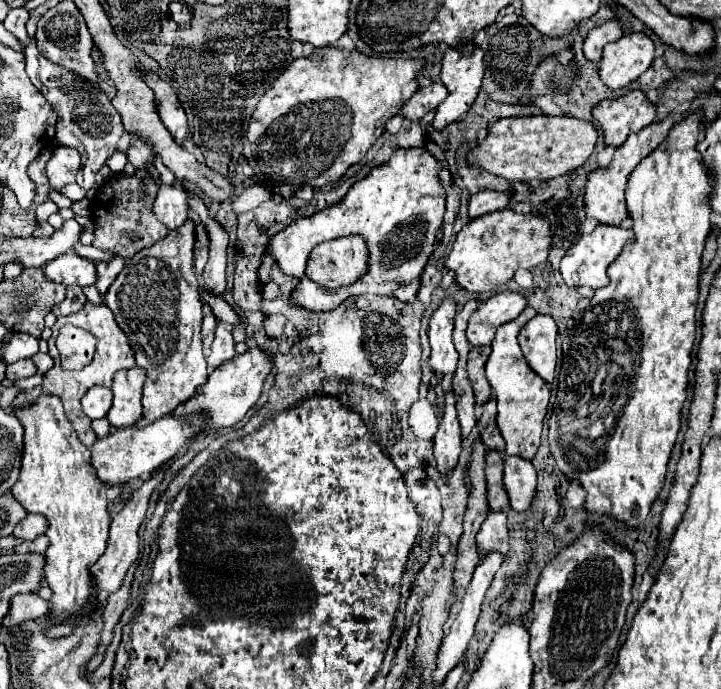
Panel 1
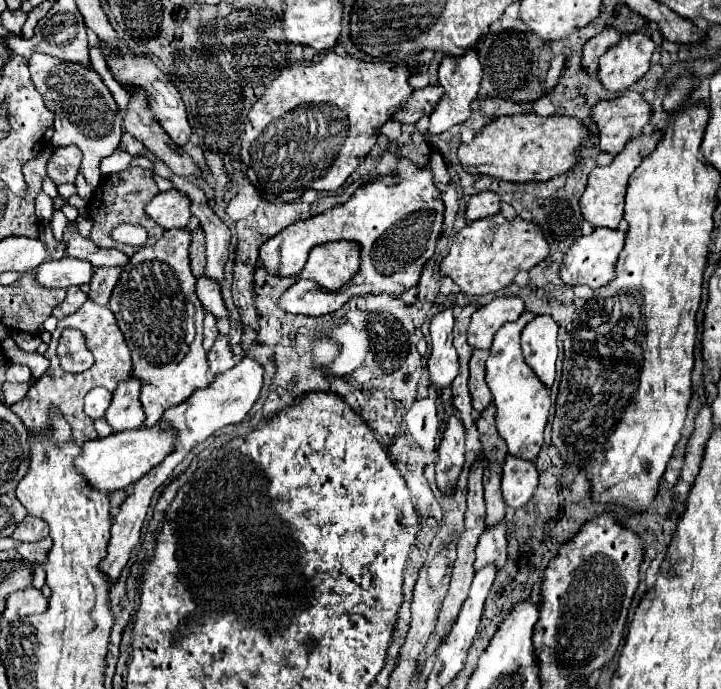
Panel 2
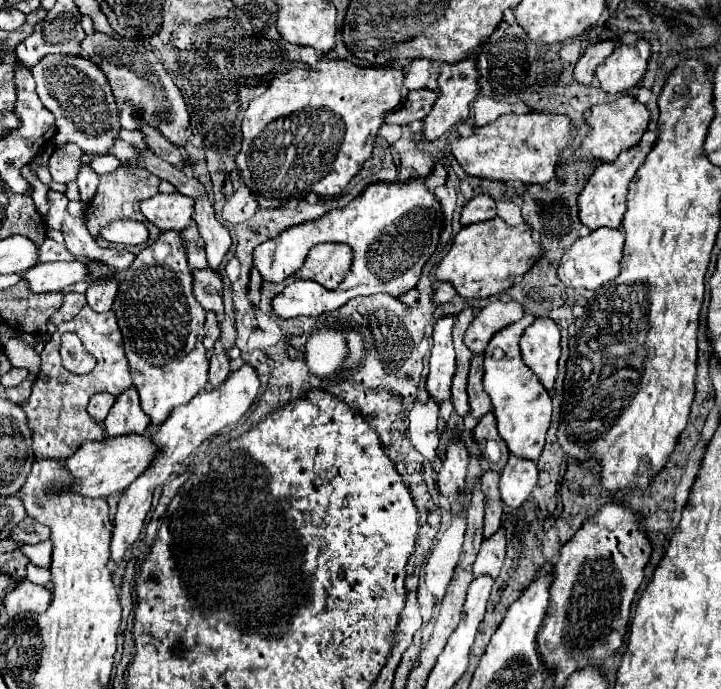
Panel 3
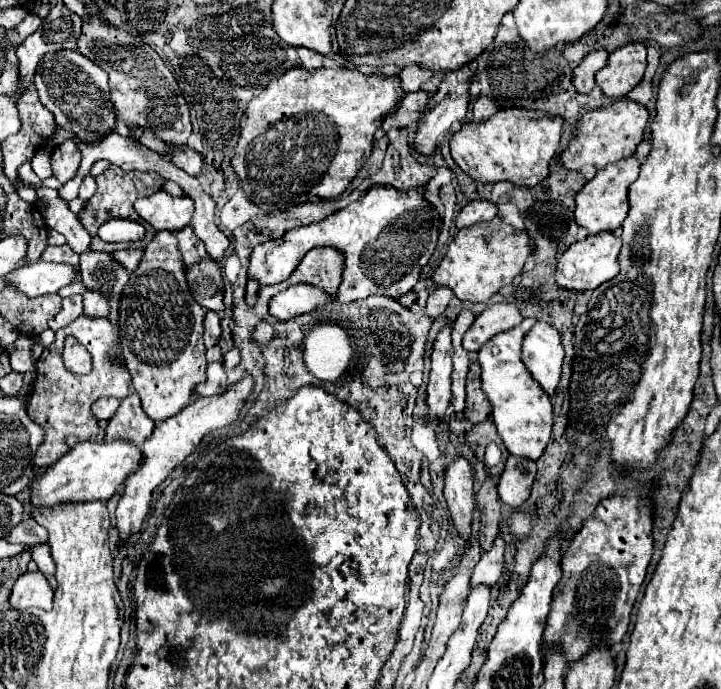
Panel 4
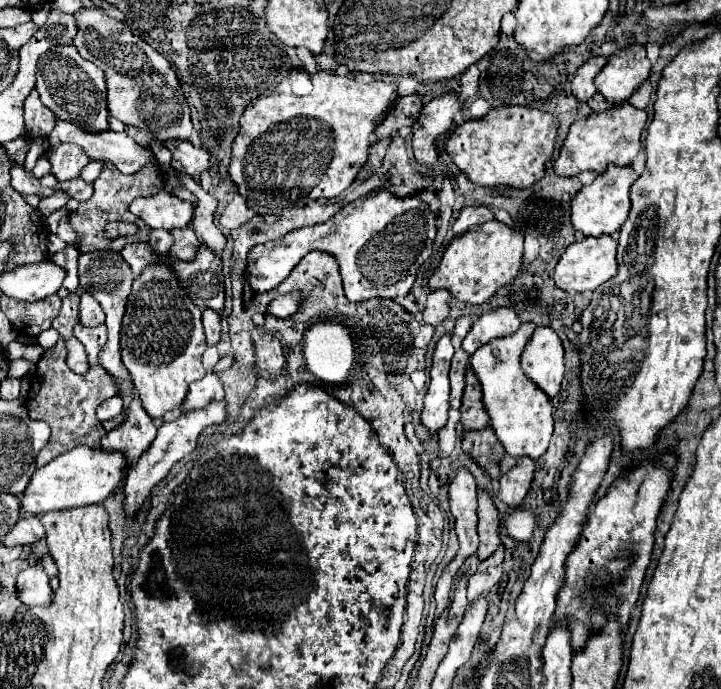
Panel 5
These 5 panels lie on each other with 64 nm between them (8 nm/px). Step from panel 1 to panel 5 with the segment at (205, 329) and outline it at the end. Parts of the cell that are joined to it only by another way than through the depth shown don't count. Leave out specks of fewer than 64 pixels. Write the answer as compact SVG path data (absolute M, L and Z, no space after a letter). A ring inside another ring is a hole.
M206 308L202 312L202 322L204 322L204 332L206 332L208 346L216 346L220 342L220 314Z

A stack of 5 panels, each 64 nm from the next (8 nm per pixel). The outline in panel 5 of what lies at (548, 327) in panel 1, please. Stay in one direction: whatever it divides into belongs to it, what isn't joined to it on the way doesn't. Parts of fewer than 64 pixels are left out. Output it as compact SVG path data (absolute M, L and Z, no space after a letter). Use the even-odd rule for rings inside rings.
M536 328L522 354L526 376L550 398L558 394L564 376L564 348L552 328Z

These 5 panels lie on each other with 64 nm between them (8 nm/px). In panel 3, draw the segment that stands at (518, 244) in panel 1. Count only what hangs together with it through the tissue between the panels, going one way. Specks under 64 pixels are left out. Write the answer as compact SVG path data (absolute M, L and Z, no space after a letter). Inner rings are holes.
M492 218L464 226L452 240L448 254L436 268L436 278L450 282L464 298L488 298L502 290L508 290L516 276L524 276L532 264L544 254L542 242L532 238L532 228L522 222L508 226L502 218Z

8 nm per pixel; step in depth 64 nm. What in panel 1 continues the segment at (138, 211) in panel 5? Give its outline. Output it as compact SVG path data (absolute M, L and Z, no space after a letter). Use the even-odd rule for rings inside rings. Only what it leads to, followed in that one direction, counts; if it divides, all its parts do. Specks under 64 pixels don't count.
M156 158L153 165L160 172L160 188L154 200L154 214L164 226L178 228L188 218L186 190L182 182L176 180L176 176L162 164L160 158Z

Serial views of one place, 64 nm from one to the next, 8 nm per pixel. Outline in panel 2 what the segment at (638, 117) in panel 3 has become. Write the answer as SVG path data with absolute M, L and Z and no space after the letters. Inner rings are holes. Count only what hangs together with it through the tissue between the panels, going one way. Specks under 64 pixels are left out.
M632 90L614 100L598 102L592 108L592 120L598 124L598 130L600 130L600 150L616 156L632 136L642 134L642 128L650 122L650 116L652 116L652 106L644 100L642 94Z

